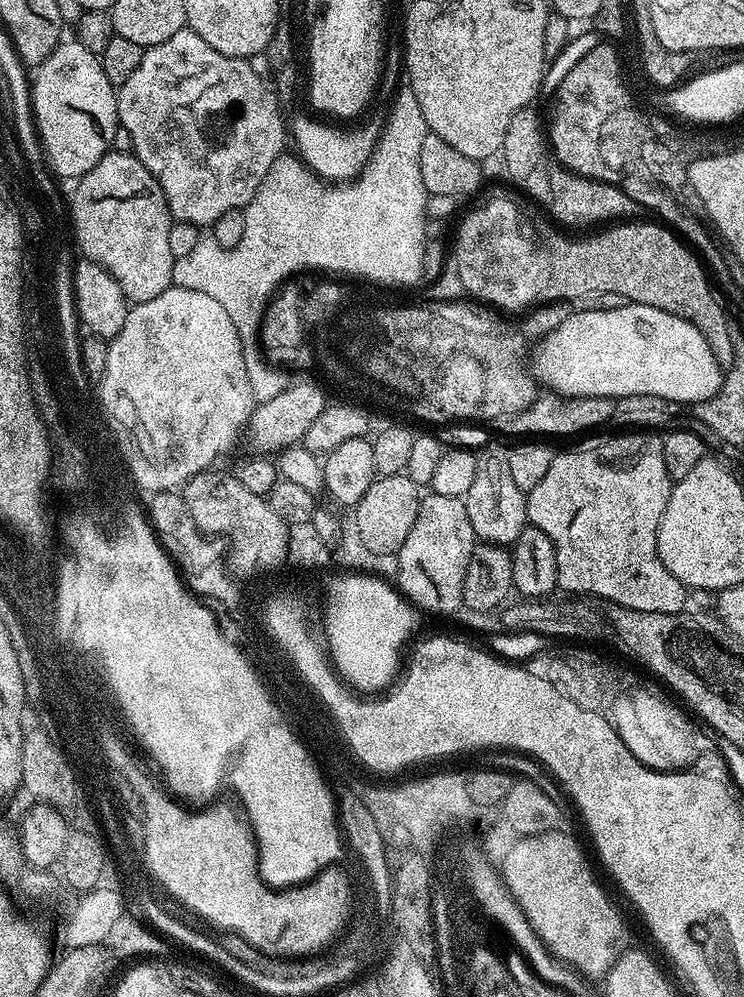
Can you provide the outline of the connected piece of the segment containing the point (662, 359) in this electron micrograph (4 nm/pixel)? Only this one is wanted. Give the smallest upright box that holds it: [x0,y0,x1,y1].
[534,304,724,406]

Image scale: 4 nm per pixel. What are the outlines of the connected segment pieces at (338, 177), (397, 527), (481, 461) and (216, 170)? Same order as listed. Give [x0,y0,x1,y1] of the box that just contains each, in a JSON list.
[[291,113,386,182],[354,474,422,558],[462,448,528,546],[116,26,285,224]]

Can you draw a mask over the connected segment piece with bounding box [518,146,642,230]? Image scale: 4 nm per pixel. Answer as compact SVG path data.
M544 146L540 147L538 154L534 154L534 162L530 162L530 170L526 170L523 176L519 177L518 184L521 184L529 192L527 195L564 230L588 230L593 226L638 220L642 216L640 204L618 186L601 180L592 180L589 176L579 176L577 172L570 171L553 159L549 149Z

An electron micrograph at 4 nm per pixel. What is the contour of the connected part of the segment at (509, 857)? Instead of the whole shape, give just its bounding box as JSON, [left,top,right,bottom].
[502,830,626,978]

